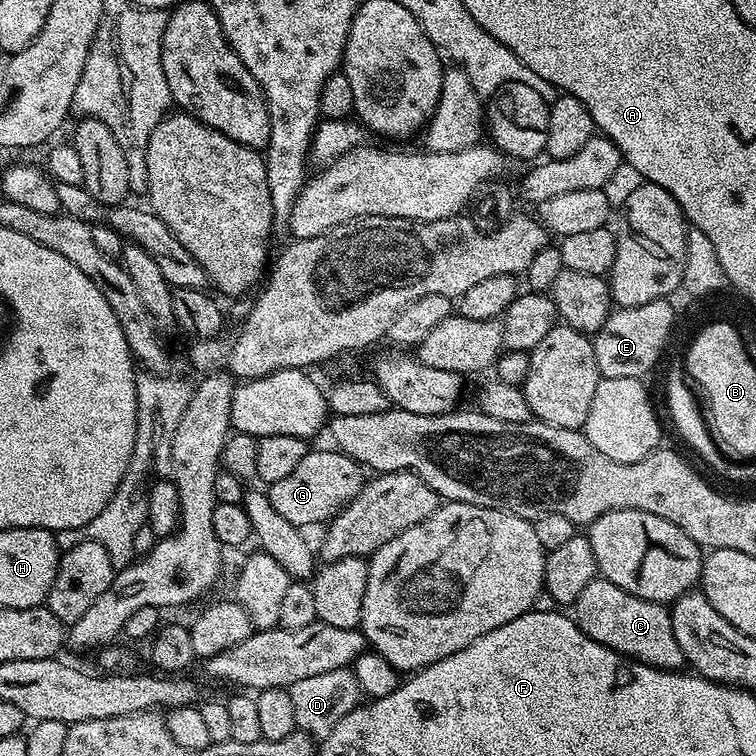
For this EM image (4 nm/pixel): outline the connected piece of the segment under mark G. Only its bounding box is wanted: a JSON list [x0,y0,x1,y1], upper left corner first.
[267,450,366,529]

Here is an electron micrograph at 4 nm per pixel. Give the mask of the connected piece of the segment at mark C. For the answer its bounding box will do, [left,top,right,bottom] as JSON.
[574,578,686,670]

